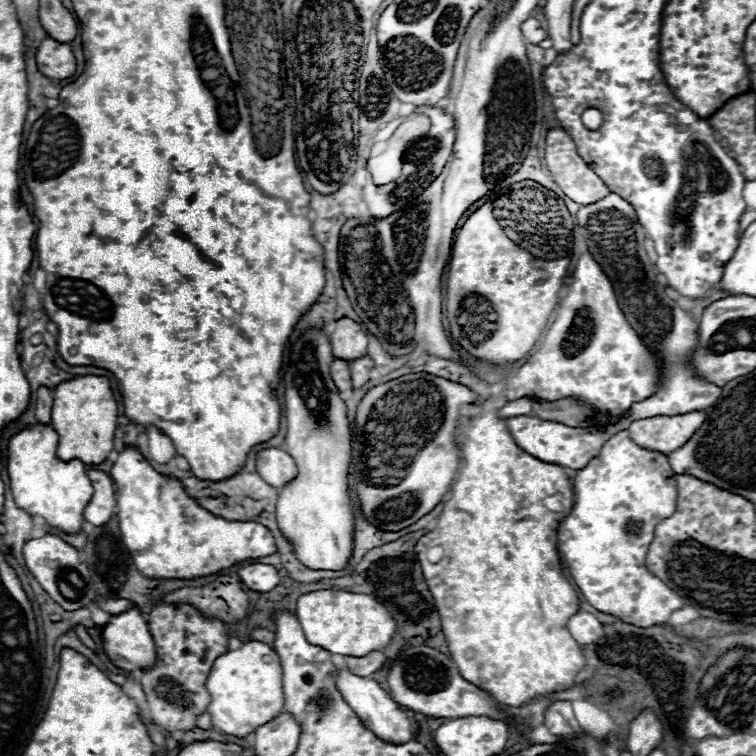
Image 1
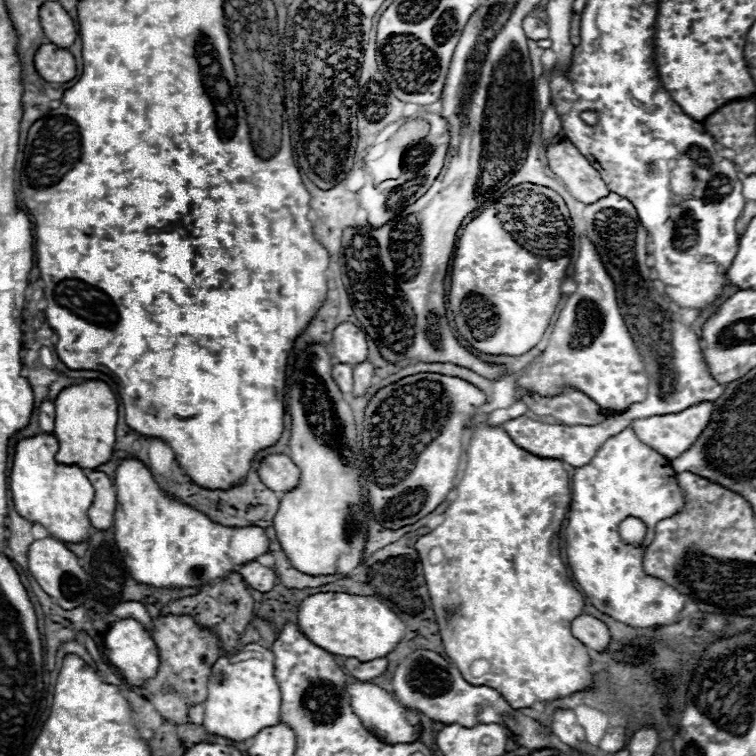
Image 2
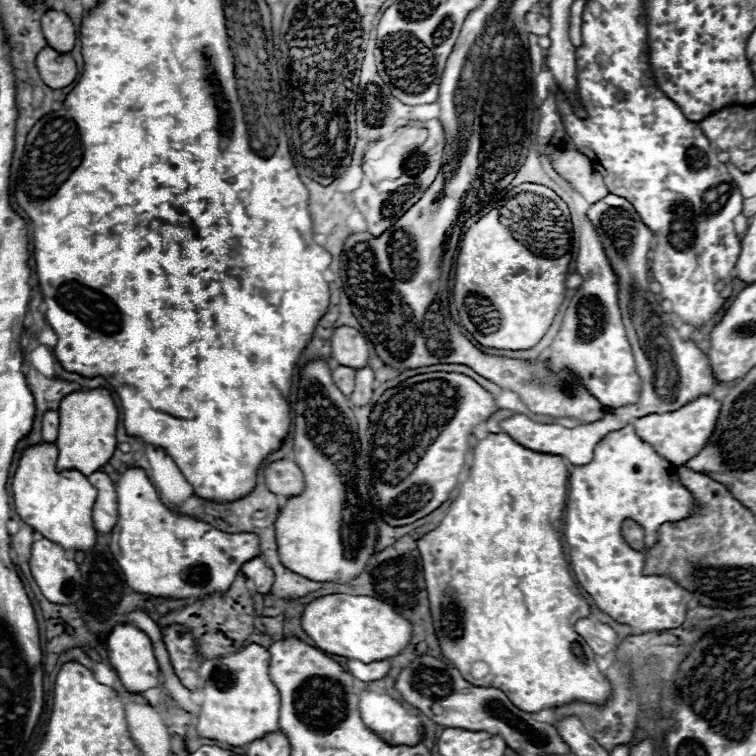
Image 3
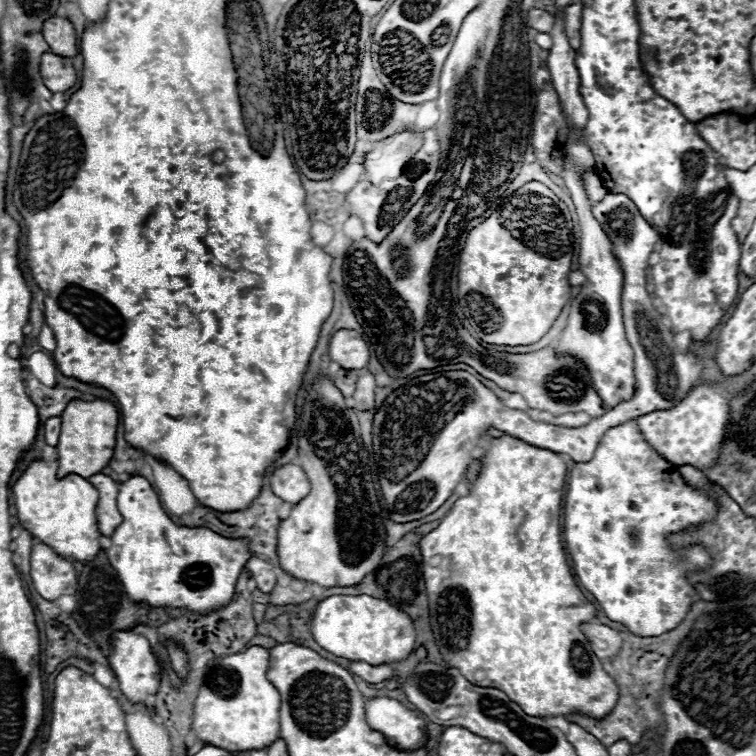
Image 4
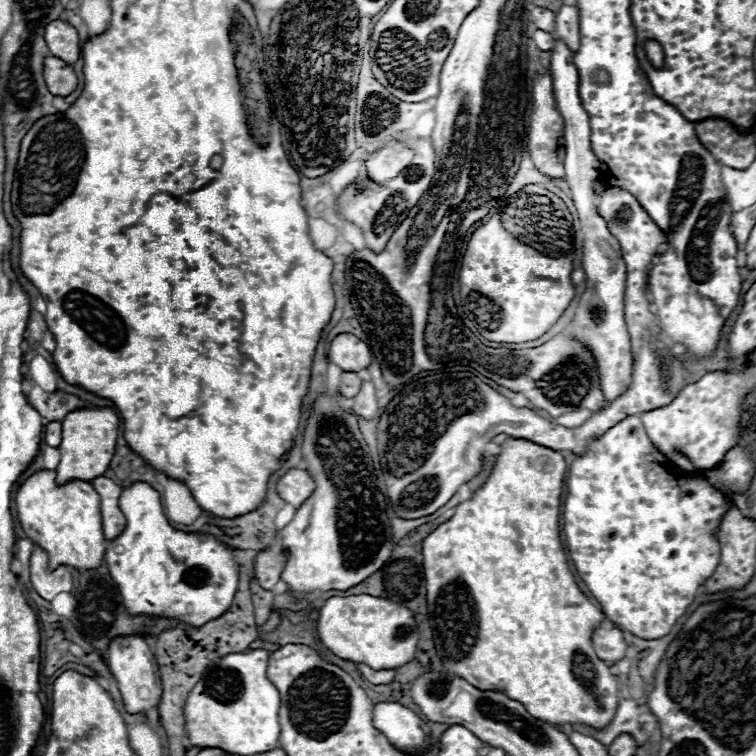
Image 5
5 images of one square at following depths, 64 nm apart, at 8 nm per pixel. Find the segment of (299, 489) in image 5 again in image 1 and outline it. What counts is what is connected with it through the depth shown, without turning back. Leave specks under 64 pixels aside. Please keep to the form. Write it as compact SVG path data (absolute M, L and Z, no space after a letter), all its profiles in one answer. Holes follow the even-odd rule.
M280 448L260 450L258 458L256 458L256 468L258 468L258 474L262 476L262 480L268 482L270 486L274 486L276 490L284 488L298 474L292 456Z

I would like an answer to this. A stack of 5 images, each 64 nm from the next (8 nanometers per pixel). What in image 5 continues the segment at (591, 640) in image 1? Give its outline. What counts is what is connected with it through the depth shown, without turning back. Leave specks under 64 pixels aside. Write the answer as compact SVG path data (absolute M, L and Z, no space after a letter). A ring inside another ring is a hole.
M596 628L592 634L592 644L594 644L598 658L604 662L616 662L616 660L624 658L624 654L626 654L626 640L624 640L622 630L618 630L618 628L614 628L614 630Z

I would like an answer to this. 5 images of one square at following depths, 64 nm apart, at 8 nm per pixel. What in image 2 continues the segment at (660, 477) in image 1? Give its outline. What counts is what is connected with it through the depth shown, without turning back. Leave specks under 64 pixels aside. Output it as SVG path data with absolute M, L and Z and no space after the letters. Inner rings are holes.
M628 426L620 434L610 436L596 452L596 456L590 460L590 464L576 468L572 476L572 492L570 492L570 508L564 522L564 540L566 540L566 558L572 568L576 584L584 590L584 594L590 598L594 606L598 606L600 612L616 618L618 622L624 622L634 628L660 628L670 626L680 620L680 612L686 604L686 594L680 594L676 588L668 586L664 580L648 576L642 570L642 548L634 548L626 544L620 534L618 526L626 516L640 518L648 526L648 534L644 540L644 546L648 546L654 540L654 528L660 520L672 518L674 514L684 510L684 492L678 486L676 472L672 464L652 450L650 446L642 444L634 430Z

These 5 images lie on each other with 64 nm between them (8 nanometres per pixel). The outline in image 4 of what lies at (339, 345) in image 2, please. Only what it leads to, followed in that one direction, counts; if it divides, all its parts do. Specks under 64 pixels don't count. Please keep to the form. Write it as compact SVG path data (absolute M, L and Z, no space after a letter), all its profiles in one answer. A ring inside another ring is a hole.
M338 330L328 348L330 360L340 364L344 370L360 370L368 366L370 350L364 338L354 330Z

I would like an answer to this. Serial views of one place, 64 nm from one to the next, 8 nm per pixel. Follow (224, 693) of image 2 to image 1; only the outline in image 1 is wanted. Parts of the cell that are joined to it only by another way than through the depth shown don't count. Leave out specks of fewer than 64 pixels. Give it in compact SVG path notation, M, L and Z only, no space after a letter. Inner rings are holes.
M256 640L246 642L238 650L230 650L218 656L216 662L212 664L206 688L212 696L208 704L212 726L218 728L222 734L238 738L244 738L252 734L258 726L274 720L284 706L282 668L278 654L270 646Z

